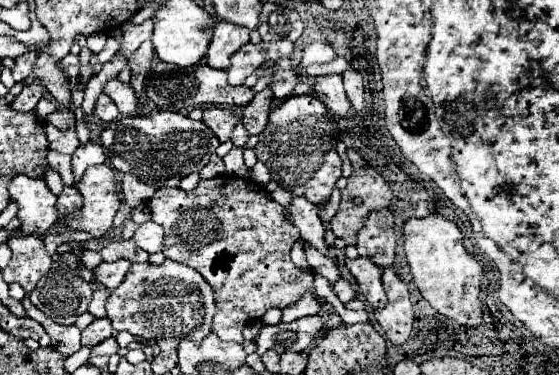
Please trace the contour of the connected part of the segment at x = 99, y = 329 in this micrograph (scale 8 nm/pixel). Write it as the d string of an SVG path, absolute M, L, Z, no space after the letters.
M96 318L84 332L82 332L82 346L96 346L112 336L112 324L108 318Z

